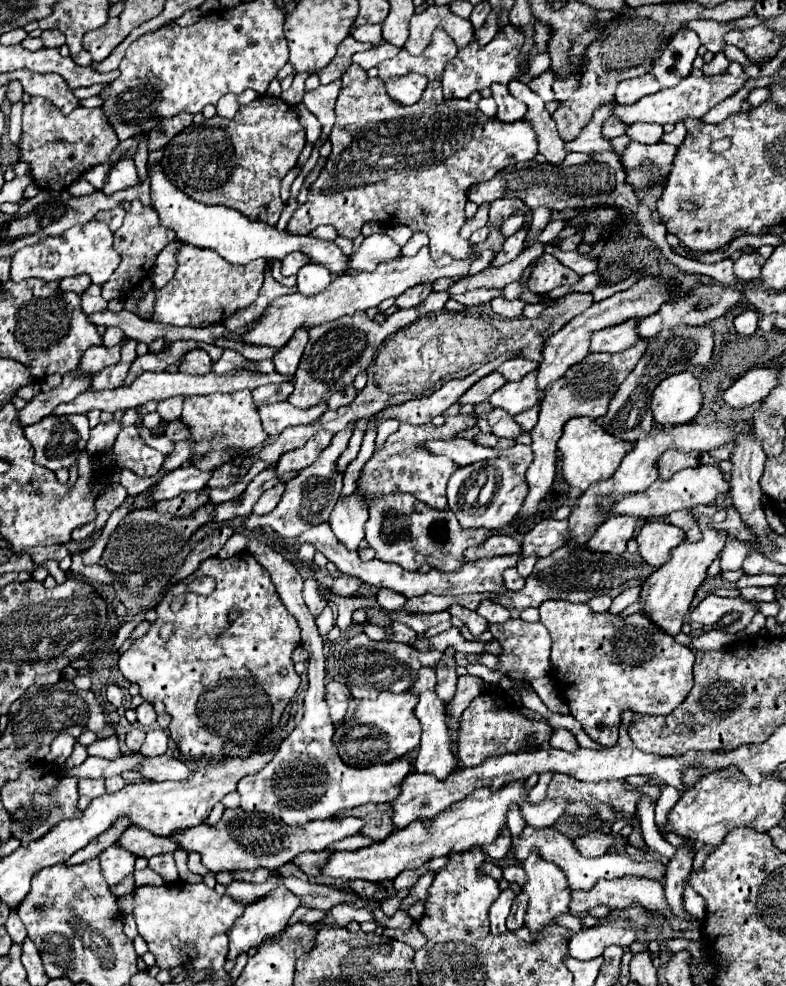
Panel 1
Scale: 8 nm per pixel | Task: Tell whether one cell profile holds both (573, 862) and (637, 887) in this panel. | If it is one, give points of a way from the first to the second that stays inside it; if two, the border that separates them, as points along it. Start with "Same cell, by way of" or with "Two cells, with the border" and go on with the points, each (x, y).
Two cells, with the border (571, 891), (588, 891), (594, 888), (601, 879), (613, 880), (620, 879), (622, 876), (637, 876), (638, 878), (661, 881)

